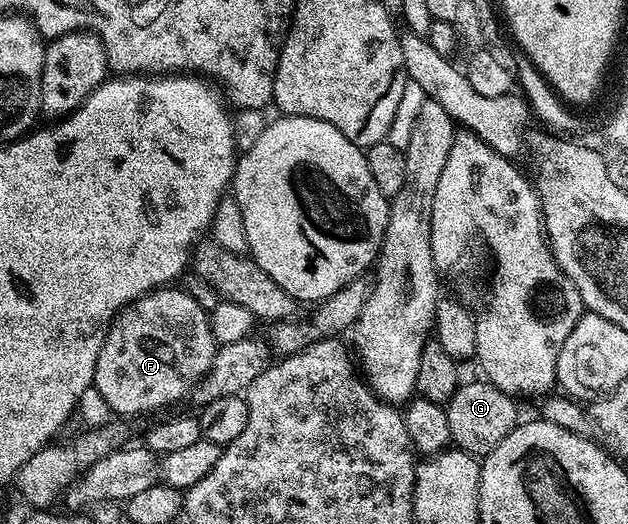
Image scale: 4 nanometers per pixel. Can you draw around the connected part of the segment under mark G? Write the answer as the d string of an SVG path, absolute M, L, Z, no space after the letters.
M477 377L471 383L459 382L456 393L444 404L448 417L448 433L451 444L457 450L466 451L475 457L484 457L512 433L512 429L518 426L520 416L515 396L501 391L496 385L492 385L485 378Z

